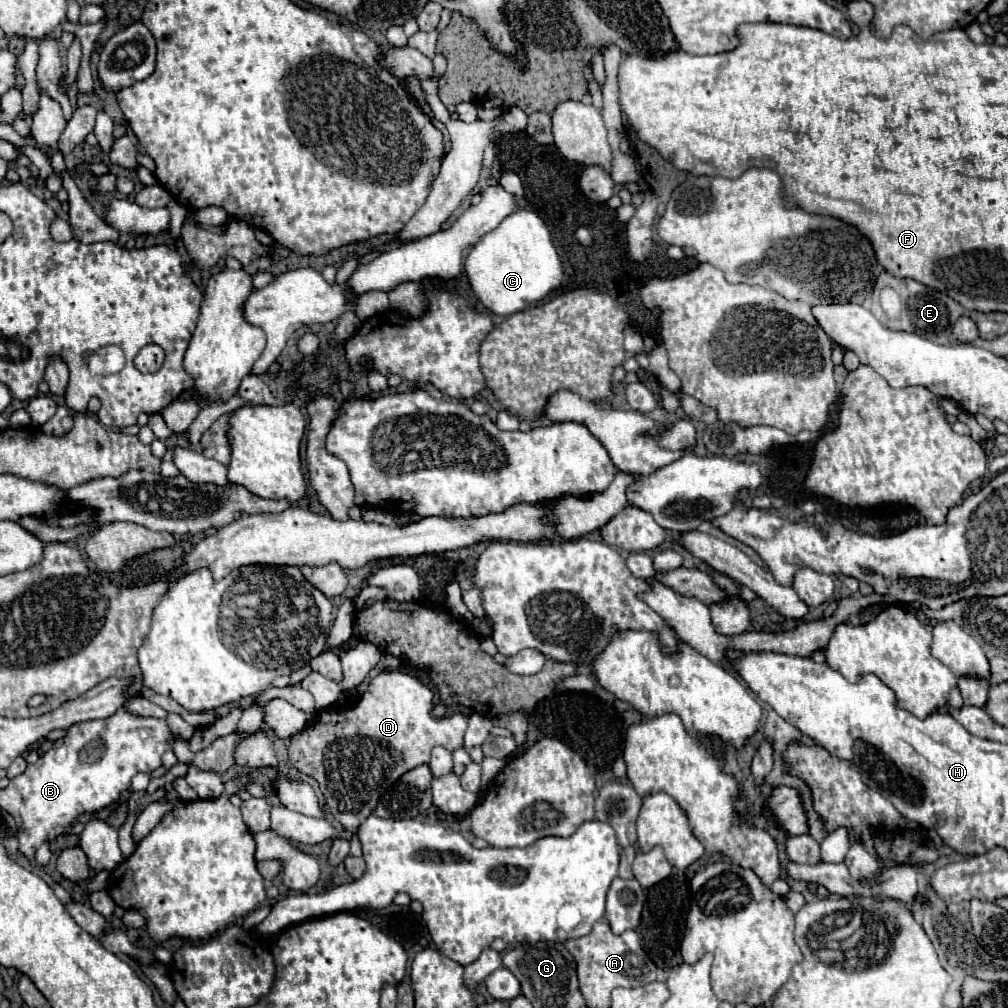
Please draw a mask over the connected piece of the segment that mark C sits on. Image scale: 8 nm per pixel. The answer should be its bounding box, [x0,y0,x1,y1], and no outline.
[464,208,564,316]

